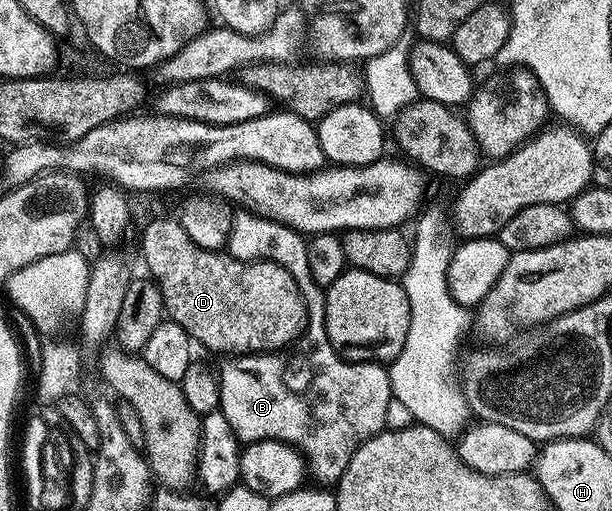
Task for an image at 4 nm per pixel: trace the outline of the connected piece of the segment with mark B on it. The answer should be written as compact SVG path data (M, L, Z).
M242 207L235 212L232 219L232 229L230 231L230 244L228 252L231 257L240 259L241 261L275 261L277 265L284 266L292 275L292 279L296 279L296 283L302 292L302 298L306 304L306 328L299 336L294 347L287 347L281 351L273 353L244 353L241 355L230 355L225 358L226 361L222 365L222 369L217 370L218 386L220 387L220 412L224 415L224 419L228 419L228 423L232 423L232 431L238 436L239 442L249 443L252 441L286 441L295 448L301 449L303 456L308 460L309 470L312 472L312 477L318 483L326 483L322 481L330 481L336 483L344 475L344 471L348 467L348 463L352 459L352 455L356 455L356 451L368 439L372 439L383 429L387 428L386 412L392 406L392 394L390 392L390 375L385 364L376 361L345 361L335 349L330 345L330 340L326 334L326 324L324 323L324 303L326 302L326 294L323 286L317 285L314 281L314 276L310 270L308 263L308 247L306 246L307 238L299 233L292 226L284 224L284 222L276 221L271 217L263 216L257 211L251 211L249 208Z

